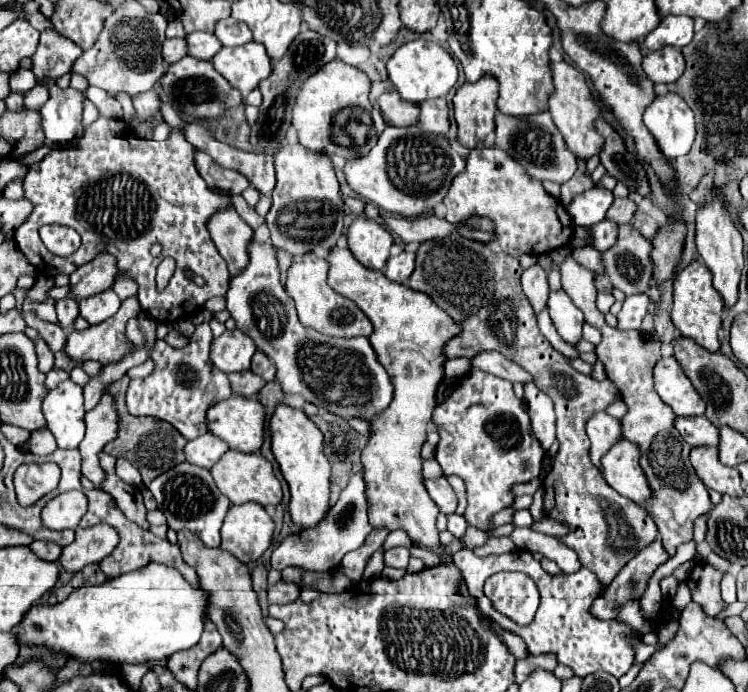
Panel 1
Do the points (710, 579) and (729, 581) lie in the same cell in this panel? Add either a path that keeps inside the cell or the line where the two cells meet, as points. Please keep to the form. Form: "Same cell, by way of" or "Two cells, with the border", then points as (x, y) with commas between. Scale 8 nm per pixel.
Two cells, with the border (723, 574), (720, 583), (721, 596), (722, 599), (728, 604)

